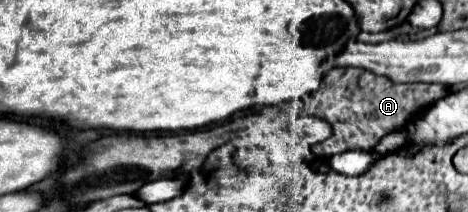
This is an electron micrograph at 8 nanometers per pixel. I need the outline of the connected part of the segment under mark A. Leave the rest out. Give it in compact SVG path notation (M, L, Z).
M359 67L331 69L325 81L329 85L317 93L307 95L303 107L303 113L325 119L333 129L333 137L313 145L313 153L321 157L329 157L333 153L343 153L351 149L367 151L375 143L379 143L385 135L403 129L405 121L409 121L421 109L443 99L449 93L445 85L417 85L417 83L397 85L387 77L377 77L375 73L369 73L367 69L359 69Z

